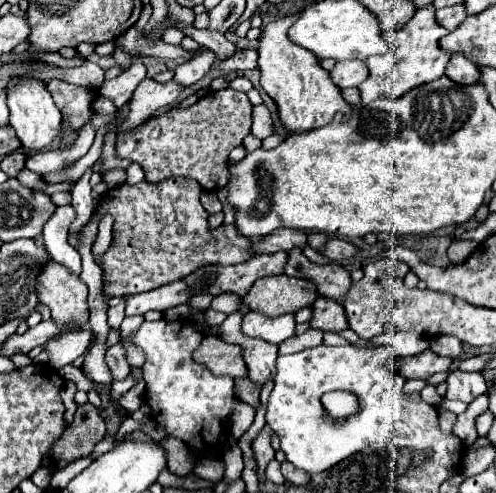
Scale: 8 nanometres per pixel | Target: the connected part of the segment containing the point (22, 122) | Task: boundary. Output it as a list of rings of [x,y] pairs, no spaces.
[[[22,80],[14,90],[8,92],[8,108],[10,108],[10,126],[16,130],[18,140],[26,150],[44,150],[48,148],[54,138],[60,134],[62,116],[56,108],[52,96],[48,94],[44,82],[40,80]]]

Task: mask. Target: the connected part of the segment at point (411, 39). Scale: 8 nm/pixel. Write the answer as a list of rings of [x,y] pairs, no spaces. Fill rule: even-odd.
[[[426,6],[416,10],[414,18],[404,26],[404,30],[384,34],[388,42],[388,54],[386,56],[370,56],[366,58],[366,66],[370,70],[368,78],[358,86],[362,104],[368,104],[376,98],[402,98],[406,92],[410,92],[416,86],[428,84],[440,76],[444,76],[446,64],[450,60],[450,54],[440,50],[438,40],[446,34],[448,30],[440,28],[440,24],[434,18],[434,6]]]

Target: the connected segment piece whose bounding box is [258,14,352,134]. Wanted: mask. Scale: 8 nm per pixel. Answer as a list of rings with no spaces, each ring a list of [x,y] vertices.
[[[296,14],[286,16],[282,20],[270,22],[262,36],[260,36],[260,48],[258,48],[258,66],[260,66],[260,84],[264,92],[276,102],[278,118],[284,124],[288,134],[302,134],[308,130],[316,130],[324,124],[330,124],[336,114],[342,114],[350,118],[352,106],[342,98],[340,88],[332,84],[330,74],[318,64],[318,58],[292,44],[288,40],[288,26],[296,22]]]

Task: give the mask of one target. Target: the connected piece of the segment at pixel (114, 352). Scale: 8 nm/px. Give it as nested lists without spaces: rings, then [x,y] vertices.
[[[116,344],[116,346],[108,348],[106,364],[110,366],[112,378],[116,378],[116,380],[124,380],[130,374],[130,370],[132,370],[128,360],[126,360],[126,350],[124,350],[122,344]]]

